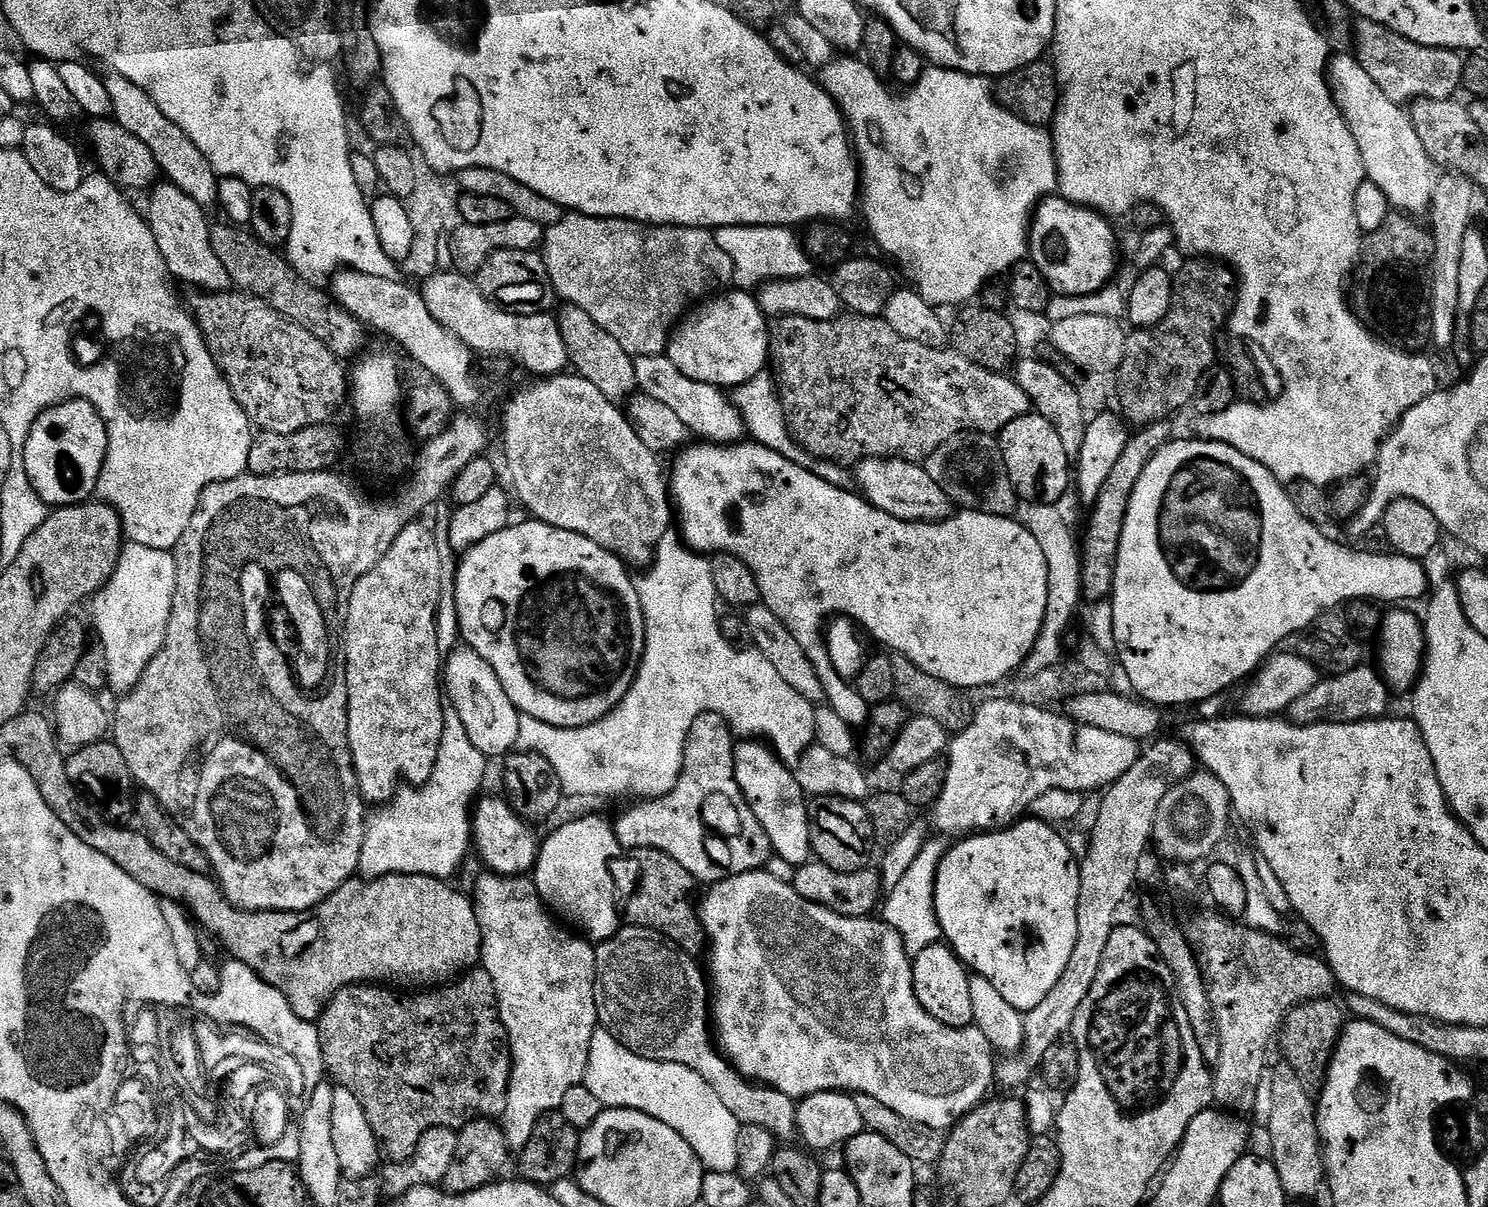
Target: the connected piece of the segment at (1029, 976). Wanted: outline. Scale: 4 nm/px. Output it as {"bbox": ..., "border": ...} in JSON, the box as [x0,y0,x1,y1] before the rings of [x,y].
{"bbox":[936,818,1080,1014],"border":[[[1024,818],[1019,822],[1003,829],[992,830],[987,834],[972,834],[961,839],[951,849],[945,851],[940,859],[940,868],[936,871],[936,917],[940,923],[943,939],[949,948],[956,953],[957,958],[964,963],[964,967],[975,975],[994,982],[998,994],[1010,1002],[1021,1014],[1026,1014],[1058,986],[1058,978],[1066,974],[1066,965],[1070,963],[1070,954],[1074,954],[1074,942],[1078,942],[1078,890],[1080,889],[1080,866],[1077,857],[1072,857],[1068,844],[1059,836],[1053,825],[1035,818]]]}

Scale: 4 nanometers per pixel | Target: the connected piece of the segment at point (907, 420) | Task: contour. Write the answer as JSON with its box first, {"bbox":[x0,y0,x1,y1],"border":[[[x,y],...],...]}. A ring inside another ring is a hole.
{"bbox":[770,314,1030,466],"border":[[[841,314],[834,320],[811,320],[797,316],[781,316],[770,328],[770,356],[776,360],[774,375],[776,387],[780,394],[780,405],[784,407],[784,417],[794,439],[819,460],[832,460],[836,464],[855,466],[862,460],[911,460],[924,462],[935,457],[936,451],[950,438],[959,432],[983,432],[998,434],[1014,418],[1029,415],[1030,405],[1028,396],[1022,386],[1016,384],[1011,375],[992,372],[989,368],[980,368],[972,360],[967,360],[959,351],[941,350],[922,346],[922,342],[914,342],[910,338],[902,338],[890,327],[888,321],[879,316],[858,316],[855,314]]]}

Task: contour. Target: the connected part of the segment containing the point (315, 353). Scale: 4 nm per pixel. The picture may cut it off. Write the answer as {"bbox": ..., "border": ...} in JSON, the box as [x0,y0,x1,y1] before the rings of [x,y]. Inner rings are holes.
{"bbox":[190,290,350,434],"border":[[[239,290],[200,292],[193,298],[192,304],[190,300],[190,311],[196,317],[196,324],[234,398],[260,432],[294,434],[310,426],[329,423],[333,419],[331,416],[343,404],[345,407],[350,396],[350,376],[340,357],[318,342],[310,330],[302,330],[302,326],[287,320],[266,301]]]}

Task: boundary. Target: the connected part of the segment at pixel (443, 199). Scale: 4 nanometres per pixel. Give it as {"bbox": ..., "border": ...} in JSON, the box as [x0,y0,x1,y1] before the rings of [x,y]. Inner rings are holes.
{"bbox":[401,155,460,280],"border":[[[413,155],[414,167],[416,168],[416,188],[412,195],[404,201],[406,214],[410,217],[410,222],[416,227],[413,249],[410,254],[401,261],[401,273],[409,279],[418,280],[428,279],[435,275],[438,270],[438,241],[445,235],[444,228],[455,230],[460,227],[460,183],[457,179],[450,176],[443,176],[435,172],[424,156]]]}

